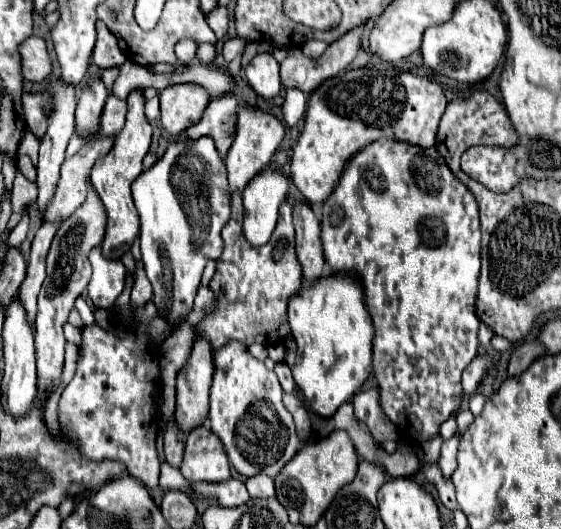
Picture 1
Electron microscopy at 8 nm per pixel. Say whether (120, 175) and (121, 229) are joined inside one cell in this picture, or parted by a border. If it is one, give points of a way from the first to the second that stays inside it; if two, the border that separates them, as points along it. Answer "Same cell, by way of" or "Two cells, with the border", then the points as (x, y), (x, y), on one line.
Same cell, by way of (122, 203)

